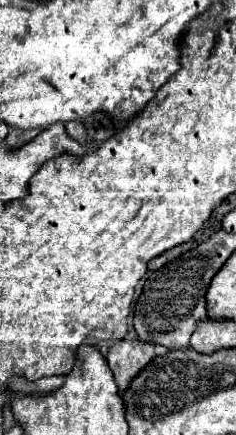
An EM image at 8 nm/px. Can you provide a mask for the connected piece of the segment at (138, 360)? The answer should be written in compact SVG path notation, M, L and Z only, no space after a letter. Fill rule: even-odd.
M122 339L114 347L110 347L106 359L108 365L116 377L116 383L120 391L128 385L128 379L140 371L154 355L164 355L168 349L150 341L140 341L140 339Z

